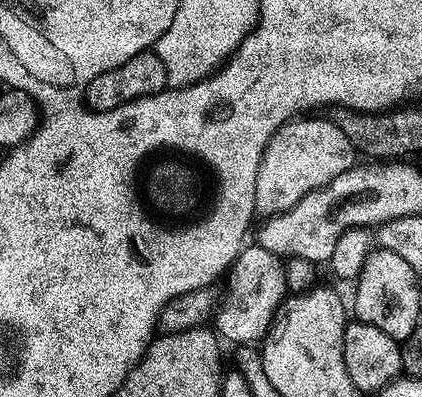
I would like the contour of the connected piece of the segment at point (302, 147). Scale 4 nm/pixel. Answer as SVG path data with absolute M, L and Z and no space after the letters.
M292 118L271 136L265 146L261 166L257 170L255 211L260 217L270 218L288 212L305 194L324 188L337 174L355 167L357 153L355 147L341 134L335 121L307 120L311 118Z

